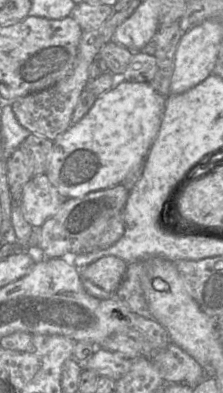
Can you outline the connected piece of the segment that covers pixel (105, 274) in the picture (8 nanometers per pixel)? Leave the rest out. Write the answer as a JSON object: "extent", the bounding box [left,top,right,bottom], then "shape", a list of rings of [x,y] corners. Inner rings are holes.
{"extent":[78,256,128,293],"shape":[[[104,256],[84,268],[78,268],[85,277],[109,293],[115,293],[125,278],[128,263],[116,256]]]}

